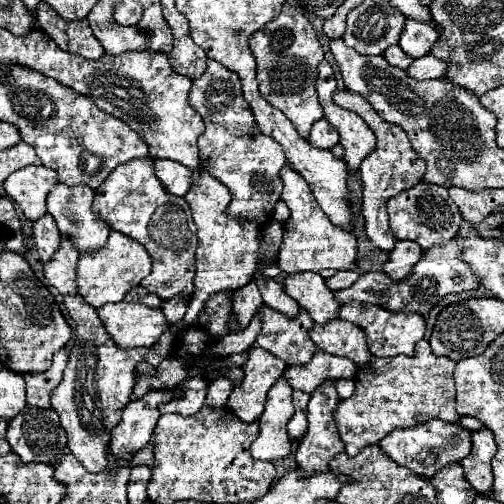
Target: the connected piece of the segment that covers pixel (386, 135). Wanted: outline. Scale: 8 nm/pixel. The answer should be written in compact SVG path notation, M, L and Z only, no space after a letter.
M337 90L335 92L335 104L339 104L341 108L347 108L347 110L359 114L367 122L367 126L373 130L373 134L377 136L377 148L359 166L361 176L363 176L363 218L365 218L367 238L377 248L381 248L385 252L391 252L391 248L395 246L397 238L391 234L385 202L391 196L395 196L395 194L399 194L399 192L415 186L417 182L421 182L427 164L423 164L423 160L419 160L419 156L415 156L415 150L411 148L411 142L409 142L407 134L397 124L385 122L371 108L371 104L365 98L361 98L359 94L353 94L349 90Z

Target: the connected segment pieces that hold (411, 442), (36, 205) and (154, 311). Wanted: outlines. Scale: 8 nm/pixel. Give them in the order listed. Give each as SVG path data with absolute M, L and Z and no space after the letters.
M429 420L429 422L413 426L413 428L393 430L389 436L385 436L379 442L379 446L399 466L409 468L423 478L431 478L441 468L445 468L453 462L461 462L465 456L471 454L471 430L463 428L461 424L449 424L443 420Z
M27 166L13 172L3 186L7 196L21 206L27 220L39 220L39 216L47 214L45 202L55 184L59 184L59 178L53 168Z
M137 302L105 304L97 314L115 344L121 348L151 348L169 328L161 308L147 308Z

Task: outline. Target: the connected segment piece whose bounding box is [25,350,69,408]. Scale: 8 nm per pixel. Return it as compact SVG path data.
M61 350L53 356L53 364L47 372L41 374L25 374L27 382L27 404L37 408L49 408L51 406L51 392L59 386L59 380L63 380L63 370L67 366L67 350Z

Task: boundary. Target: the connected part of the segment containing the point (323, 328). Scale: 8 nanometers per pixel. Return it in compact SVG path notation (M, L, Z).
M343 318L329 320L327 324L315 324L315 328L311 330L311 340L323 352L349 358L359 368L363 364L369 364L371 360L371 352L367 348L367 336L363 336L363 328Z

